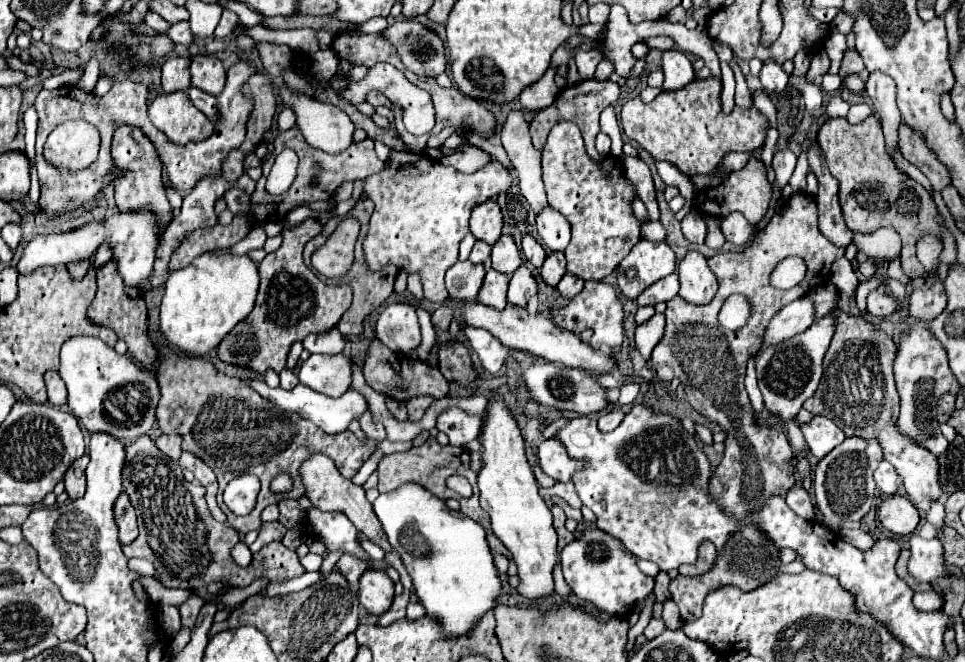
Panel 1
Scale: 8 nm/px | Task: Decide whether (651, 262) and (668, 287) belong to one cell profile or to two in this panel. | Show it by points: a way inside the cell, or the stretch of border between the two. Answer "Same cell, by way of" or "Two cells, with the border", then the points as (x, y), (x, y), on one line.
Two cells, with the border (635, 299), (646, 288), (676, 271)

